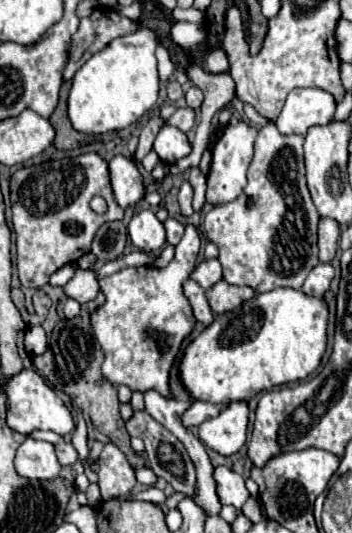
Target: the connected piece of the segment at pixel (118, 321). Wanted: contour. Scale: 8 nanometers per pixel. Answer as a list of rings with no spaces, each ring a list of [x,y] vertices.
[[[187,225],[181,243],[175,247],[175,257],[167,267],[157,271],[155,267],[147,267],[147,265],[129,267],[99,281],[99,289],[105,295],[105,305],[91,315],[91,325],[95,329],[97,341],[101,343],[105,356],[103,377],[111,385],[127,385],[131,391],[141,391],[141,393],[153,389],[163,397],[171,397],[171,391],[169,391],[171,367],[179,355],[183,339],[195,329],[193,309],[189,305],[189,299],[183,293],[183,283],[189,279],[189,275],[195,269],[197,253],[199,253],[199,233],[193,225]]]

